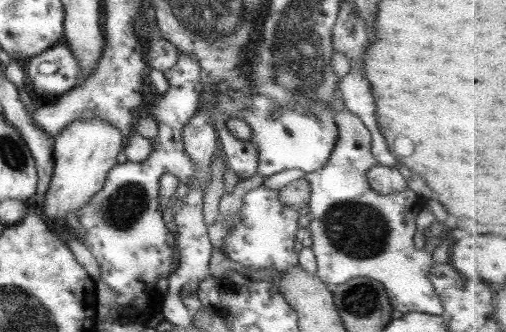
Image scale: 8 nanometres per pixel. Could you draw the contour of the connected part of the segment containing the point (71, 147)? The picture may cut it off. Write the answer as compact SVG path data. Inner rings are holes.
M100 118L74 120L53 138L54 169L40 210L46 221L48 218L56 223L66 221L66 212L76 212L102 189L108 170L117 164L116 154L122 150L124 138L110 122Z

